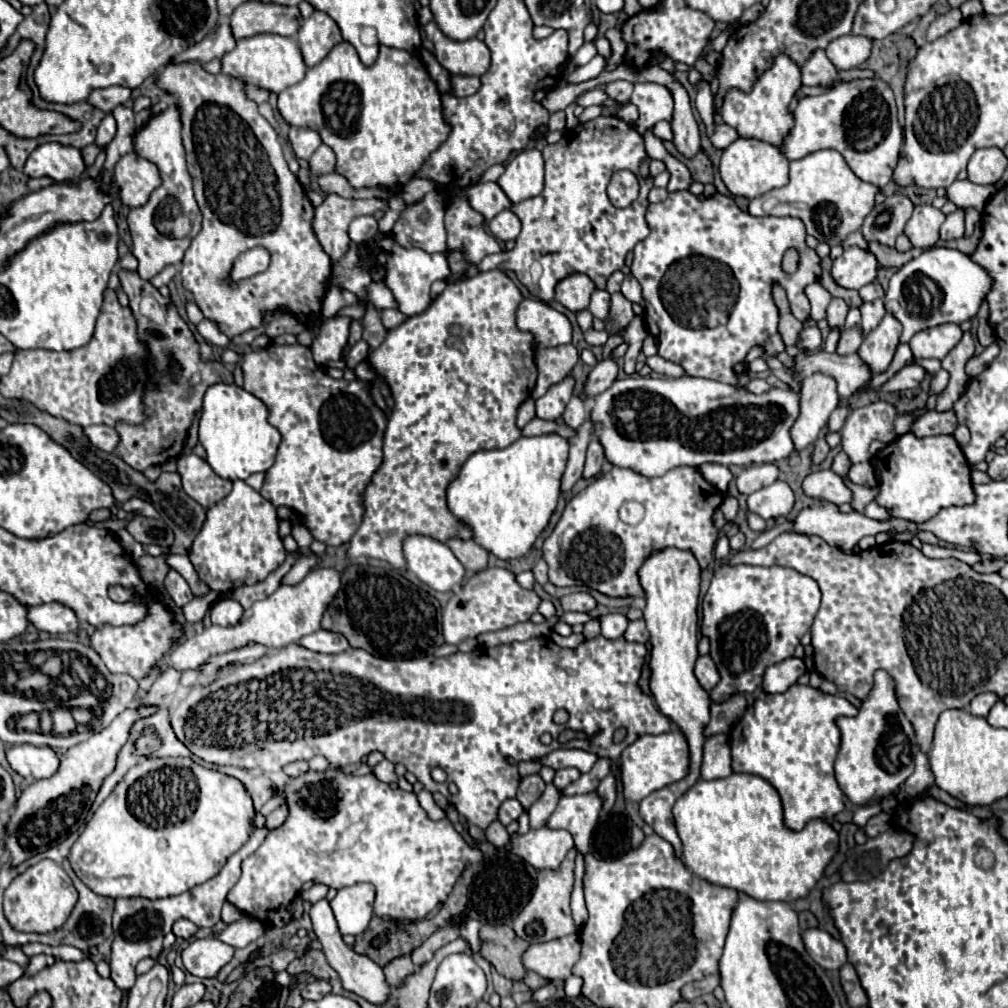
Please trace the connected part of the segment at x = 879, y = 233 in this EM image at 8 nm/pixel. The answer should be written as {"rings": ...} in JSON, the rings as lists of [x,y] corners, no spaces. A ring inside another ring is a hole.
{"rings":[[[893,194],[887,196],[883,204],[877,204],[865,218],[861,228],[867,242],[879,242],[883,246],[895,248],[895,238],[903,232],[905,222],[911,218],[913,204],[907,196]]]}

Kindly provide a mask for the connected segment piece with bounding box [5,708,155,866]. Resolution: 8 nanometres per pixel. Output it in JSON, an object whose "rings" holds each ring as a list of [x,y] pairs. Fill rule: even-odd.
{"rings":[[[155,708],[125,710],[123,714],[119,714],[113,720],[113,724],[109,728],[93,734],[87,742],[81,742],[81,744],[69,748],[63,756],[59,770],[51,778],[37,780],[27,790],[23,790],[23,794],[19,796],[19,800],[15,804],[15,812],[11,814],[11,818],[7,822],[7,832],[5,832],[7,850],[11,852],[11,860],[15,866],[25,862],[29,856],[43,852],[43,850],[59,844],[61,840],[65,840],[67,834],[71,832],[71,828],[83,816],[87,816],[103,778],[107,774],[111,774],[115,768],[115,756],[117,756],[119,748],[125,744],[131,724],[137,718],[149,716],[153,712],[155,712]]]}

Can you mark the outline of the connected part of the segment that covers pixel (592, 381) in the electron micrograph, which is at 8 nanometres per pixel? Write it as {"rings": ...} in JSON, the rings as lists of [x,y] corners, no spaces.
{"rings":[[[601,360],[597,362],[597,366],[591,370],[589,378],[587,378],[587,384],[585,384],[585,394],[589,398],[605,392],[615,380],[617,380],[617,374],[619,374],[619,366],[615,360]]]}

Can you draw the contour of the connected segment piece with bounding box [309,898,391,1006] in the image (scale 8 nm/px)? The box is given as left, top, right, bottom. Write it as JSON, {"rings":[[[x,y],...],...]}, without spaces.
{"rings":[[[323,898],[319,902],[315,902],[309,910],[309,916],[311,916],[311,922],[313,922],[313,932],[317,936],[317,940],[321,942],[323,946],[323,952],[329,960],[329,964],[337,970],[337,974],[341,976],[341,984],[345,990],[349,992],[355,992],[357,996],[365,998],[367,1002],[375,1004],[375,1006],[381,1006],[387,1002],[387,996],[391,996],[391,986],[383,974],[383,968],[379,964],[375,964],[371,958],[367,956],[361,956],[357,954],[353,948],[349,948],[343,938],[341,938],[341,932],[337,928],[337,920],[333,916],[333,910],[329,906],[329,902]]]}

